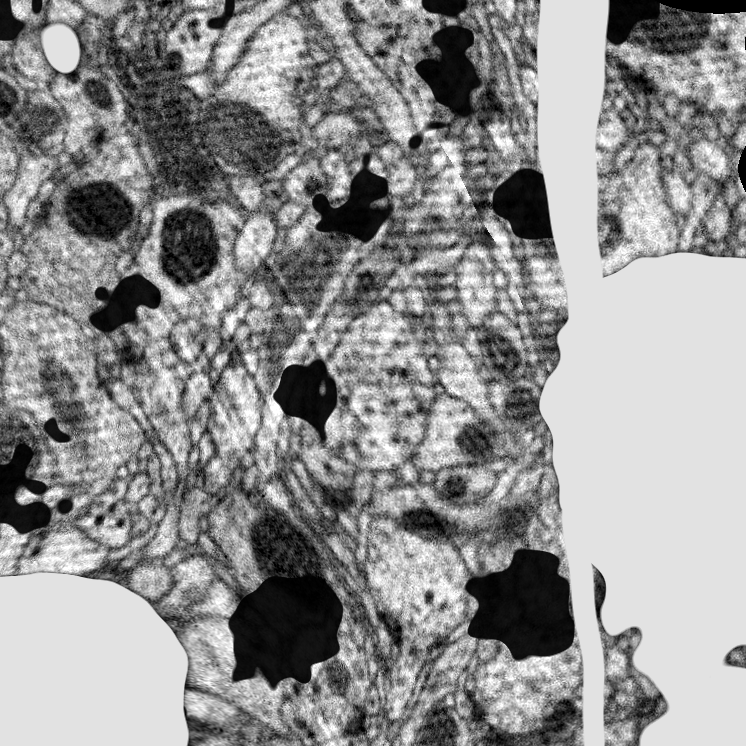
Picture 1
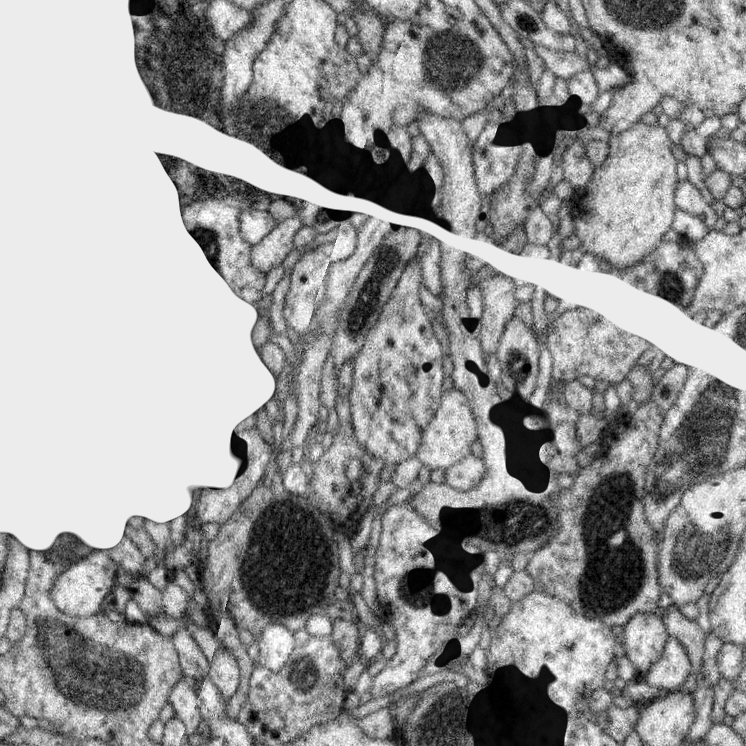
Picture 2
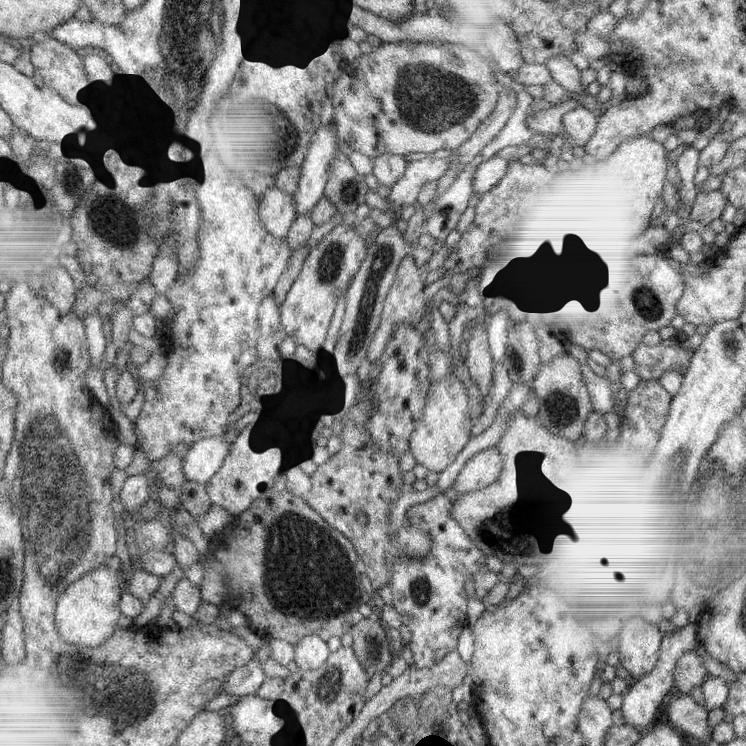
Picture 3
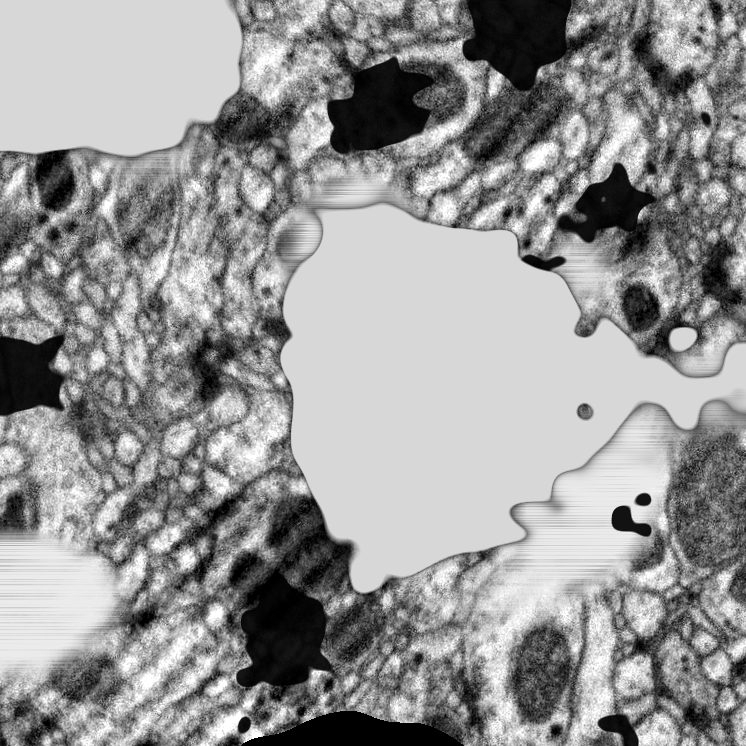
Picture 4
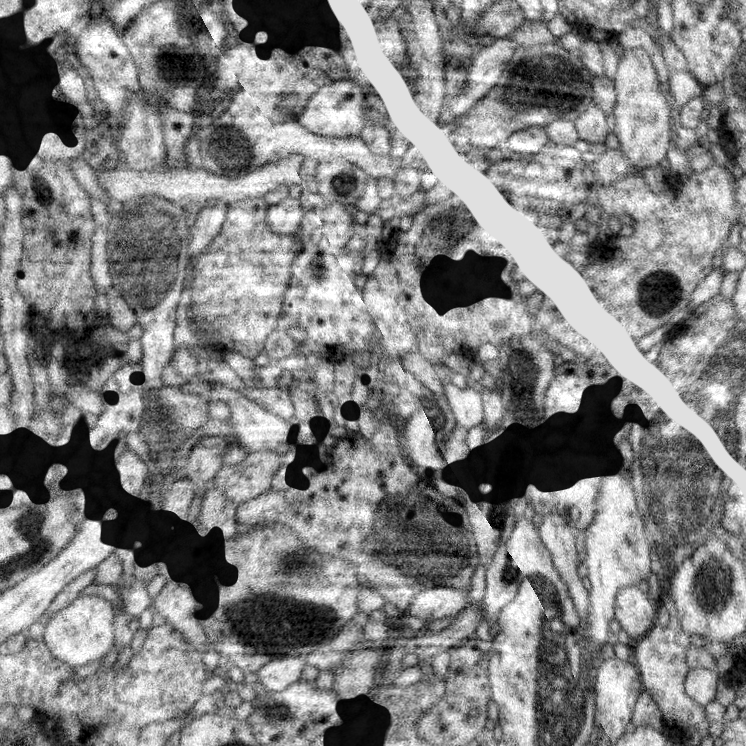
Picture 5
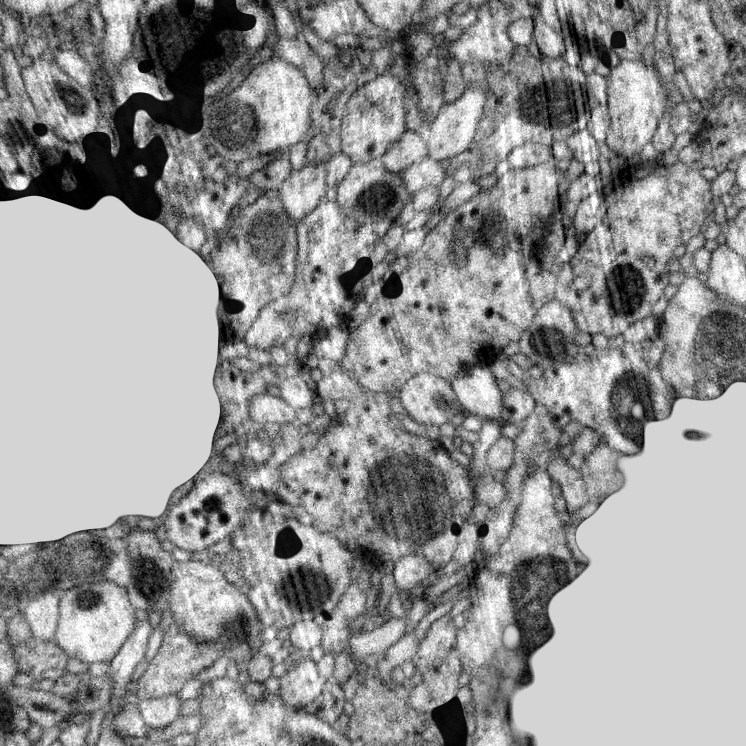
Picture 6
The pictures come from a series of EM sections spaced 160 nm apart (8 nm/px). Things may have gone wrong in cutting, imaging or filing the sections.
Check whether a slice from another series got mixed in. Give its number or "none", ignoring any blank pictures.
none

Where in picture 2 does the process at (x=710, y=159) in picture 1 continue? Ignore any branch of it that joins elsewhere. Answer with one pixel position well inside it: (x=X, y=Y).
(x=731, y=157)

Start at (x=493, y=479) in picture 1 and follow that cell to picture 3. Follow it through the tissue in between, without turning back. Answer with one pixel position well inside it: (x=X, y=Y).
(x=482, y=471)

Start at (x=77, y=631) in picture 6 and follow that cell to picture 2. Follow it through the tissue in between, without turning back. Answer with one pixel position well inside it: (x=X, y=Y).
(x=82, y=590)

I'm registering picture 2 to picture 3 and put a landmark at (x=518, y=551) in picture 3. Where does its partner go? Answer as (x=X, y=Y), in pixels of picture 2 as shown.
(x=522, y=545)

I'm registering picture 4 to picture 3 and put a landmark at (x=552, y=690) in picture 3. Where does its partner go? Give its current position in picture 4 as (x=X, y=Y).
(x=554, y=665)

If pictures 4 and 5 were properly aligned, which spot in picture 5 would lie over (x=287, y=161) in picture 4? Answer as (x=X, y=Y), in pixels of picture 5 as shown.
(x=300, y=197)

